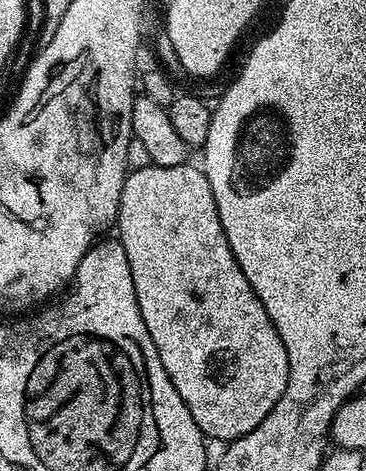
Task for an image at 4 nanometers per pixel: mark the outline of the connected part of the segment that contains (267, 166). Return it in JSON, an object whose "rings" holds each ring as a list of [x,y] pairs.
{"rings":[[[278,108],[256,110],[252,118],[239,122],[234,131],[236,143],[234,153],[230,155],[230,192],[236,188],[264,188],[266,184],[282,181],[282,170],[286,162],[296,158],[297,134],[290,116]]]}

